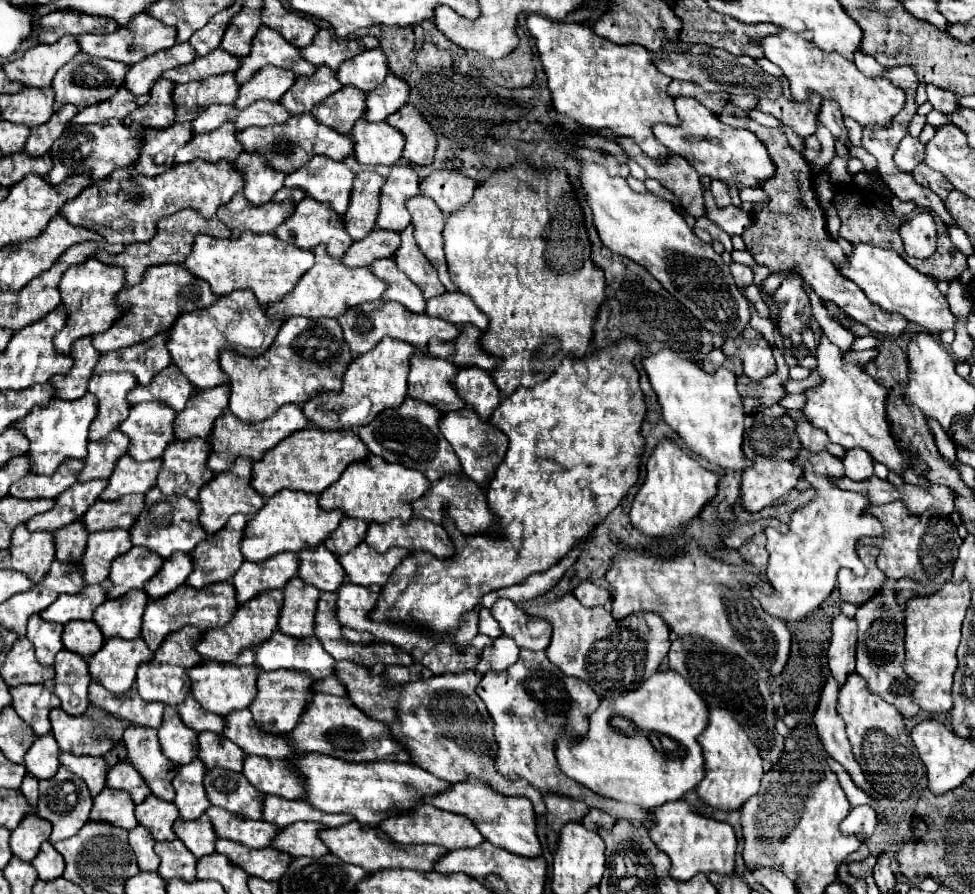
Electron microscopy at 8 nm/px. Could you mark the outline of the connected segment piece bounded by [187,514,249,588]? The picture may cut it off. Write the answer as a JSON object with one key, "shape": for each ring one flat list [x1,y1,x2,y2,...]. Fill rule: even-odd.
{"shape":[[235,514,223,530,213,536,207,536,193,552,195,570,187,578,187,584,193,588,205,588,215,582,227,582,245,562,239,552,239,540,243,540,243,528,247,526,249,516]]}

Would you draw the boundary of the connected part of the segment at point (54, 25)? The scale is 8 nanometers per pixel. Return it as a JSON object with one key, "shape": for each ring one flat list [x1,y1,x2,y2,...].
{"shape":[[51,12,51,16,41,18,41,44,55,44,65,34,109,34,115,32,119,24,115,20,105,20,105,16,79,16,79,12]]}

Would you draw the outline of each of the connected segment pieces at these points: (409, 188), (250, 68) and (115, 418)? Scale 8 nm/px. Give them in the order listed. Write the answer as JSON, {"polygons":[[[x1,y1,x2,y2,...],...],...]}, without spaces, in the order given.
{"polygons":[[[393,166,381,190,381,212,377,216,379,228,401,232,411,224,405,202,419,194,419,176,409,166]],[[263,26,253,38,251,54,243,58,241,68,235,72,237,82,245,84,263,66,279,66,283,70,295,72,297,76,311,76,317,70,317,66,301,56,299,48,287,44,283,36,279,36,279,32,267,26]],[[103,372,89,380,89,392,101,398,99,414,89,428,89,440,103,440,127,418,131,408,127,394,135,386,135,376,131,376,131,372]]]}

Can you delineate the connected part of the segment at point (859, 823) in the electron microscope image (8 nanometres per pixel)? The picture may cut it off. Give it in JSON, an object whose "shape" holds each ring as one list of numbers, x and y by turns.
{"shape":[[855,806,849,816,841,822,843,836,863,836,865,840,871,838,871,834,877,828,877,814,871,806]]}

